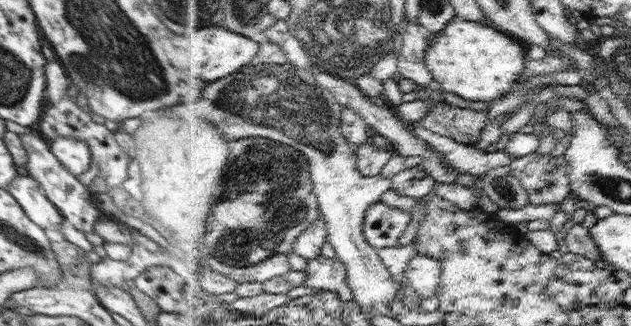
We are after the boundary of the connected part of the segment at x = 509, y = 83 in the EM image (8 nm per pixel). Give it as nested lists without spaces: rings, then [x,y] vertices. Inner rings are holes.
[[[456,16],[442,36],[431,40],[427,61],[442,90],[469,101],[488,104],[506,97],[528,69],[528,48],[523,41],[492,24],[473,22]]]

